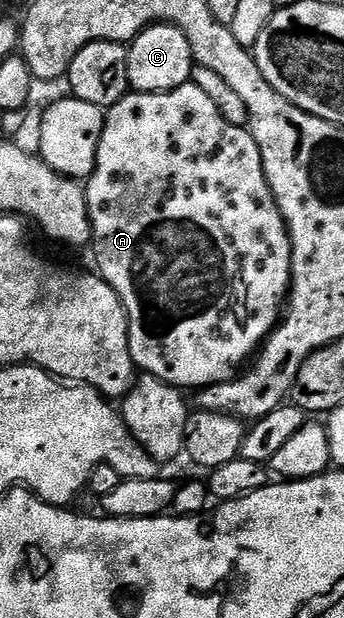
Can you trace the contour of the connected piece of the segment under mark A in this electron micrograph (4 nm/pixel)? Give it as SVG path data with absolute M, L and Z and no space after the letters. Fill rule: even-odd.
M188 82L172 92L132 91L122 96L112 108L106 109L101 142L97 146L97 162L85 187L91 219L91 244L95 248L95 260L99 263L97 272L109 286L113 286L121 298L123 309L127 311L129 350L136 369L180 390L202 390L235 379L279 323L287 293L291 291L291 239L281 210L273 198L273 190L269 190L261 150L250 131L233 126L233 122L225 122L221 110L213 106L213 101L196 84Z

